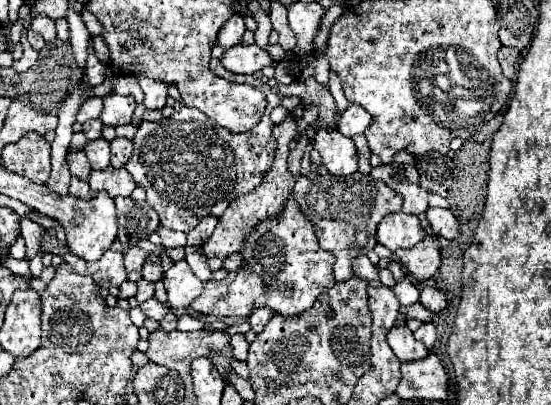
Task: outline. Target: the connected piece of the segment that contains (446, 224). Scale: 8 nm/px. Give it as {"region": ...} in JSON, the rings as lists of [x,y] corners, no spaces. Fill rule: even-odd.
{"region":[[[430,207],[426,211],[426,217],[428,217],[428,223],[436,235],[442,235],[446,239],[456,239],[460,235],[460,225],[450,209]]]}

